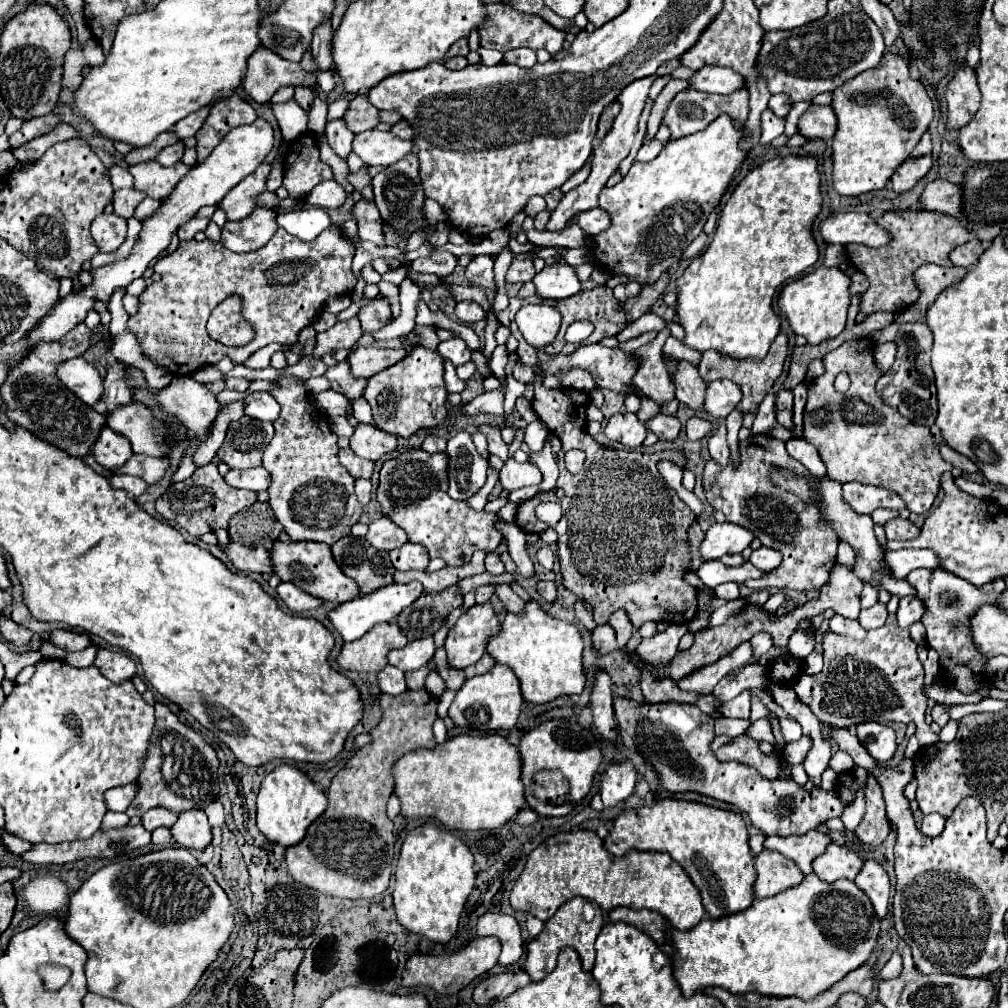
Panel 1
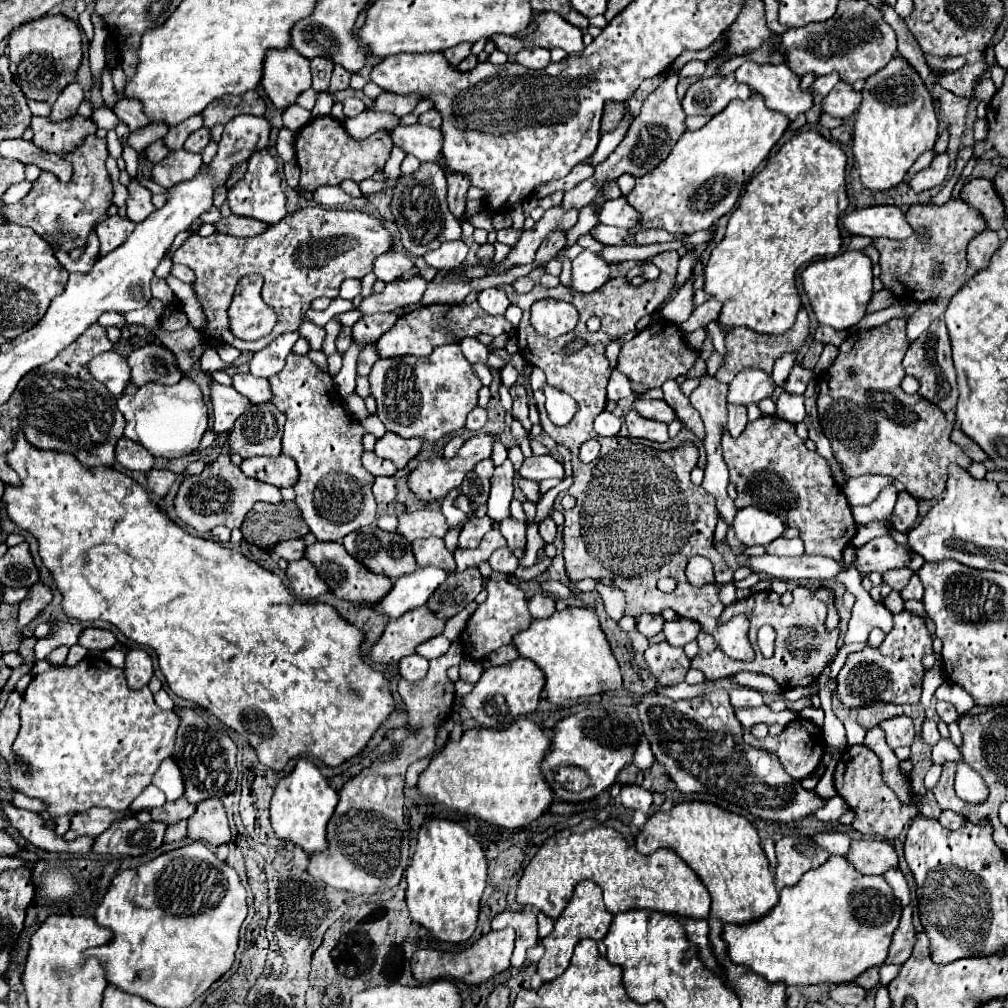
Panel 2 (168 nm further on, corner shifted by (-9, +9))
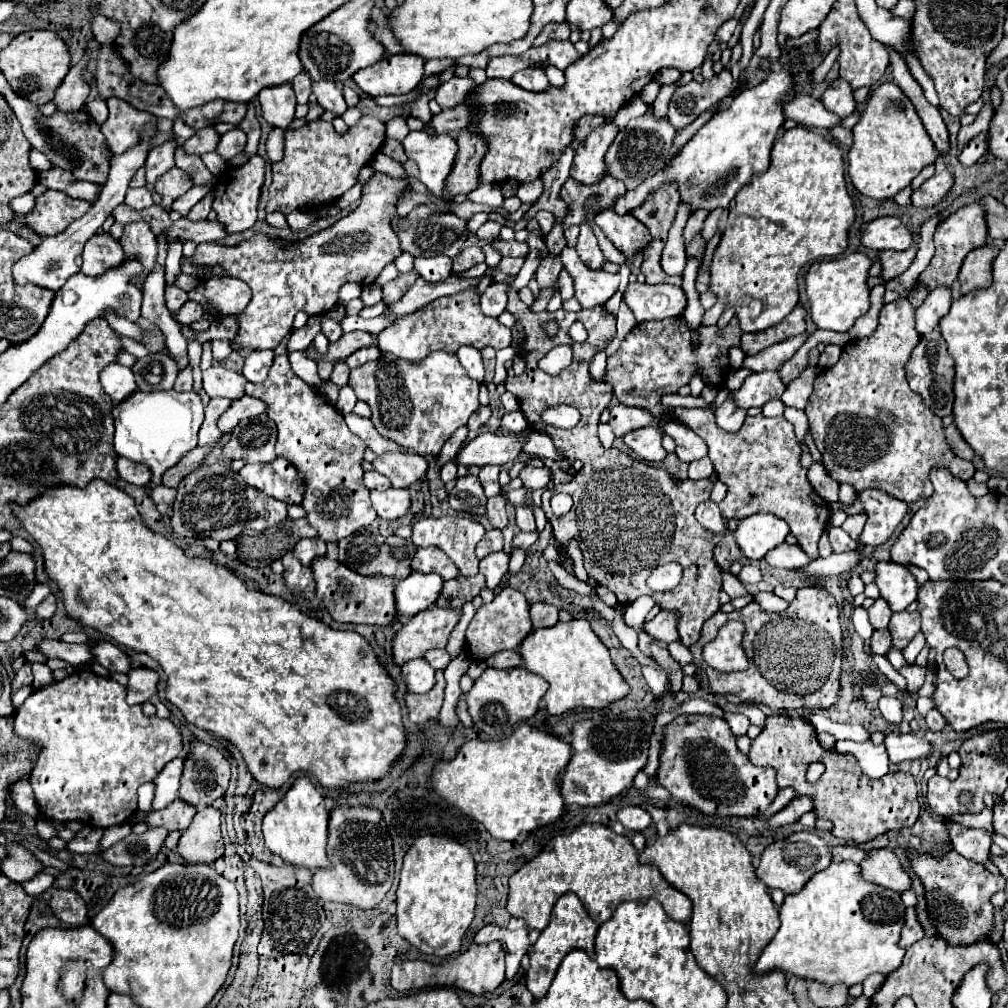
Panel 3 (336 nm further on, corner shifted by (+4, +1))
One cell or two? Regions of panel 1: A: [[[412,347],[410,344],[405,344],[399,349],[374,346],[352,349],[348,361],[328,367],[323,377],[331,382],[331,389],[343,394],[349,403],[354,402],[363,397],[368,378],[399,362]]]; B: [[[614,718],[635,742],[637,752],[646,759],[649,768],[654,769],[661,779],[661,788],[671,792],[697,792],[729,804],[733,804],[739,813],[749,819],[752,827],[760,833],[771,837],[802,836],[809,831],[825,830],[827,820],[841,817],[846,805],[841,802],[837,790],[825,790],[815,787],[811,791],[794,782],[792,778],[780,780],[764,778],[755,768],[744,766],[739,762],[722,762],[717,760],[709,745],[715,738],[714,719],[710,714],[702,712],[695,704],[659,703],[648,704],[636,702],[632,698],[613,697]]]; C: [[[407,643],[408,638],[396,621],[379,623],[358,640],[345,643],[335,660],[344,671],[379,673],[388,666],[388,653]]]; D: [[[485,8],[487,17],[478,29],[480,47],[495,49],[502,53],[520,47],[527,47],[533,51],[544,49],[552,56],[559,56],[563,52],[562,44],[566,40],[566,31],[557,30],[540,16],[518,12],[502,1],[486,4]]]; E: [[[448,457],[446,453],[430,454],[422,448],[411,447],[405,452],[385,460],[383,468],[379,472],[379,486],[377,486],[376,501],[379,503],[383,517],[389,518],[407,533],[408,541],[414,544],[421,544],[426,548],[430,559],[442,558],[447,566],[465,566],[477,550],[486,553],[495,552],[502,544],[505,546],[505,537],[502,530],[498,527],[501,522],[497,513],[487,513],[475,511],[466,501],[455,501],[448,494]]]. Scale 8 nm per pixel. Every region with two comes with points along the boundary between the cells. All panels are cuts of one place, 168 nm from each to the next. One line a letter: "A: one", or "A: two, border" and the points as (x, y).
A: two, border (348, 361), (349, 371), (353, 375), (367, 379)
B: one
C: one
D: one
E: one

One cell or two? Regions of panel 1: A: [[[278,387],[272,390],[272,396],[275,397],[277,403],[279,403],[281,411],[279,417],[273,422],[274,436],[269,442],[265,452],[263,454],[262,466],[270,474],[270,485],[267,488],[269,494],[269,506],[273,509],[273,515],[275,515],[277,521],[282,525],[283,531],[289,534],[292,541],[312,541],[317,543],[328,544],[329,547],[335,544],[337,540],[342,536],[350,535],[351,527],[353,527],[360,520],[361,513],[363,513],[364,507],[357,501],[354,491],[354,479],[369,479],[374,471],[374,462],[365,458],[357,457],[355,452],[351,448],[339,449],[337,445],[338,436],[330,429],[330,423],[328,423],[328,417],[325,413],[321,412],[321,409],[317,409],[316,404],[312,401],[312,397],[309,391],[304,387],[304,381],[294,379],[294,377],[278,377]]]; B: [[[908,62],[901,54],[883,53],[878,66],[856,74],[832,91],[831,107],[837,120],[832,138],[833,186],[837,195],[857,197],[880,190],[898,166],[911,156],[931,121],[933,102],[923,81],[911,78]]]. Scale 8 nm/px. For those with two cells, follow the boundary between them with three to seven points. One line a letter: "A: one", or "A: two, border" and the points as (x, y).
A: two, border (339, 449), (336, 458), (354, 478)
B: one

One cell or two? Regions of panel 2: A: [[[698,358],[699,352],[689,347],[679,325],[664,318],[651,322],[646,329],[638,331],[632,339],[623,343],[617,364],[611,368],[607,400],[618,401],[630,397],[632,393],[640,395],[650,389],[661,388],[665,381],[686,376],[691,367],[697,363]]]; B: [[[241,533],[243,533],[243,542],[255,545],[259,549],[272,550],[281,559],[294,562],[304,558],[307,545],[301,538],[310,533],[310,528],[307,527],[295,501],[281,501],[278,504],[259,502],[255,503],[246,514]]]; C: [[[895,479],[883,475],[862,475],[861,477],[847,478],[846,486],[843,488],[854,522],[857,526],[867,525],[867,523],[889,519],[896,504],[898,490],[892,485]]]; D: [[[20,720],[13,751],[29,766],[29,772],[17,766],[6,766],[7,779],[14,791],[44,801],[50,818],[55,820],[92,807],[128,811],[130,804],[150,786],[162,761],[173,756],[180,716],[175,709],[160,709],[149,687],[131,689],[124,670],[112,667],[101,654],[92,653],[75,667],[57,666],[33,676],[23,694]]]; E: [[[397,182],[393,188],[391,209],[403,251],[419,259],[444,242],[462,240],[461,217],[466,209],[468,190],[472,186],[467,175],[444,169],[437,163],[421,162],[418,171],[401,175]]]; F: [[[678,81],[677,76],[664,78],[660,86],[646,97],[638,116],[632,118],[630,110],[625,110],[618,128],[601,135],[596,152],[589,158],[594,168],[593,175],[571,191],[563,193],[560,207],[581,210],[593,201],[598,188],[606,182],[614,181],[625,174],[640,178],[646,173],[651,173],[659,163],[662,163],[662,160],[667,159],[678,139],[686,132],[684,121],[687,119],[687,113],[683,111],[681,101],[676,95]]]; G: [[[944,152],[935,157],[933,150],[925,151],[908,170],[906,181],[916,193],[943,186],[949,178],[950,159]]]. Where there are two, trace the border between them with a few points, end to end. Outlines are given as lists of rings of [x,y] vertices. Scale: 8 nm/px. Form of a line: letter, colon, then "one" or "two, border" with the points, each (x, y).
A: two, border (618, 363), (618, 367), (629, 380), (633, 392)
B: two, border (300, 539), (283, 540), (270, 549)
C: two, border (891, 485), (889, 484), (871, 502), (851, 507)
D: one
E: two, border (444, 169), (448, 209), (460, 218)
F: two, border (632, 118), (631, 124), (619, 143), (594, 169)
G: two, border (935, 157), (925, 168), (919, 170), (909, 182)

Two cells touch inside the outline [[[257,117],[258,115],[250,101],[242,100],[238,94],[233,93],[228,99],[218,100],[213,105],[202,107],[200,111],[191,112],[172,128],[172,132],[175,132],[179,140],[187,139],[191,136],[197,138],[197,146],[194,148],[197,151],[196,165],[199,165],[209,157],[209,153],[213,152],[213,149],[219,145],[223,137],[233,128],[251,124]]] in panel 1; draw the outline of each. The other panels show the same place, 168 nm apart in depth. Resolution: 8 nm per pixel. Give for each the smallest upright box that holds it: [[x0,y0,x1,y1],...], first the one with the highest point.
[[195,93,258,165],[172,105,212,140]]

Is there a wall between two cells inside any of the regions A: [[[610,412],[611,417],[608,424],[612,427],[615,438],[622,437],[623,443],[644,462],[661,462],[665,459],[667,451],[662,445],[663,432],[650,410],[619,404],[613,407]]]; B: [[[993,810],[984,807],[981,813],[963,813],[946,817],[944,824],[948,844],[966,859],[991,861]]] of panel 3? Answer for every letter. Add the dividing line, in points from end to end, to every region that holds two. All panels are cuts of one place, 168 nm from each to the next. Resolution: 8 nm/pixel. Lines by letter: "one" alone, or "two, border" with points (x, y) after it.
A: two, border (656, 423), (631, 430), (622, 438)
B: two, border (944, 821), (952, 820), (964, 826), (984, 829), (991, 835)

